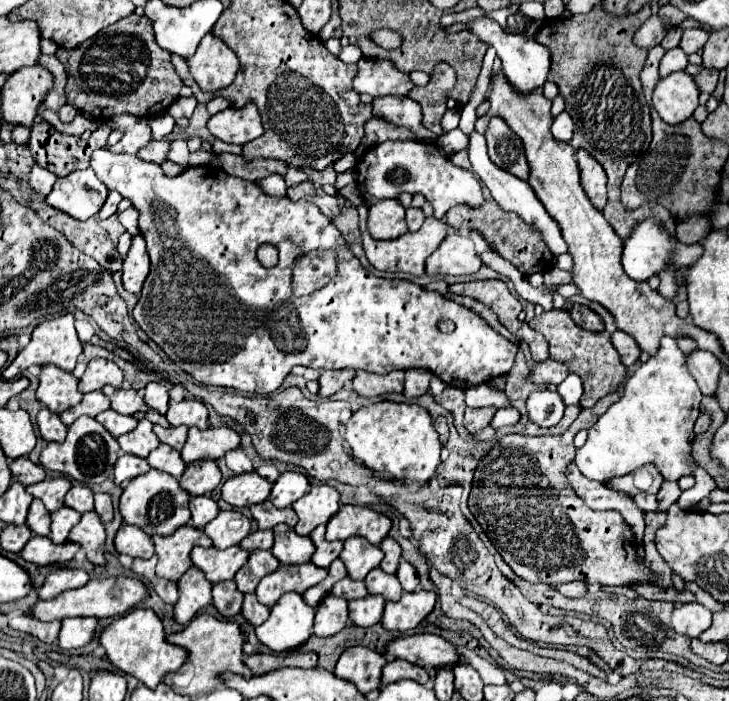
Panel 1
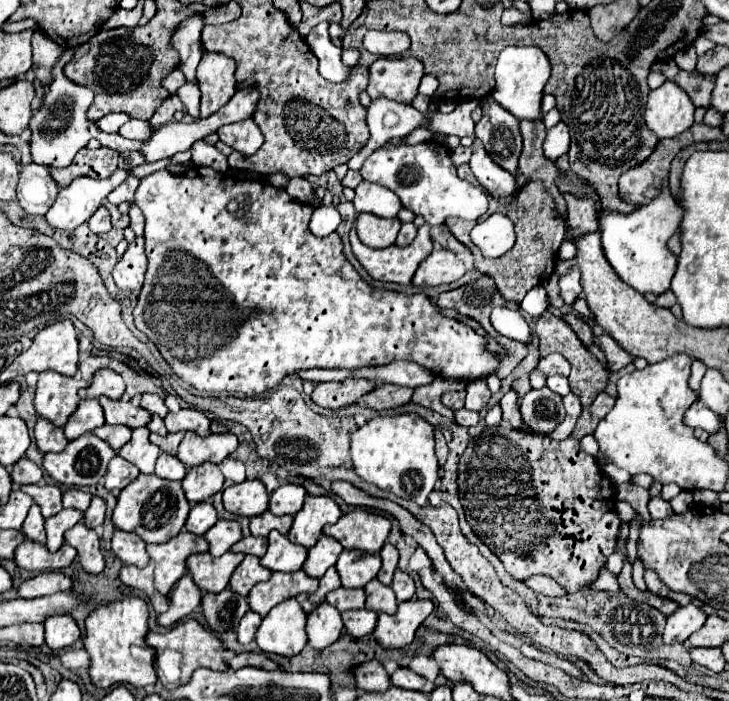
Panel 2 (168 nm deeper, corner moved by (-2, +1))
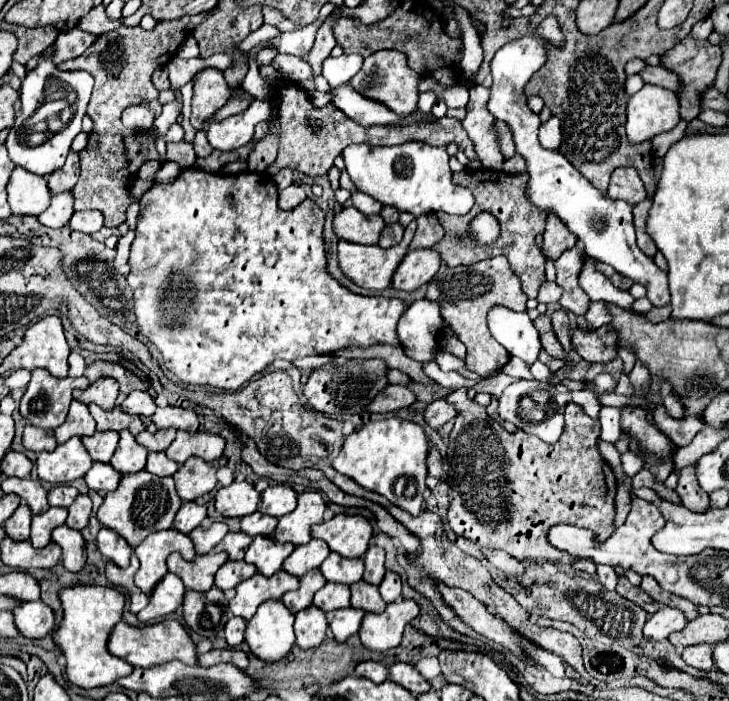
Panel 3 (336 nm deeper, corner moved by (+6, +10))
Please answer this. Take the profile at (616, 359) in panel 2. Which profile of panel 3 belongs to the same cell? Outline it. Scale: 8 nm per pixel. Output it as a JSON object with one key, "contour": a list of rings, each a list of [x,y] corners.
{"contour":[[[601,326],[591,332],[571,328],[571,342],[587,362],[609,362],[617,356],[617,332],[611,326]]]}

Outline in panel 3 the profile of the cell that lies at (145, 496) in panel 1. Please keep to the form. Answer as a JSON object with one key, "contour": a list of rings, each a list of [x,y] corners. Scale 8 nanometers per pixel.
{"contour":[[[141,470],[139,474],[131,474],[131,476],[127,474],[121,478],[119,488],[105,496],[97,512],[97,518],[105,528],[115,530],[121,538],[127,540],[129,546],[135,548],[149,534],[171,528],[179,508],[181,508],[181,498],[177,496],[173,478],[155,478],[153,474],[147,474],[145,470]]]}

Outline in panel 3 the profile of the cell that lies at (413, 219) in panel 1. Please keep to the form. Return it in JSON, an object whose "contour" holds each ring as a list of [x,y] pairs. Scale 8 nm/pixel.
{"contour":[[[391,224],[391,226],[385,226],[383,232],[381,232],[381,238],[379,238],[379,246],[383,248],[391,248],[395,244],[399,244],[403,238],[403,228],[399,224]]]}

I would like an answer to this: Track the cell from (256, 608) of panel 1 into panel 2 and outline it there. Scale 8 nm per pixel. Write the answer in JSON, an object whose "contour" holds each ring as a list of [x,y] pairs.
{"contour":[[[247,611],[245,617],[241,619],[241,623],[237,625],[237,635],[239,635],[239,643],[251,643],[255,639],[255,633],[261,625],[261,615],[255,611]]]}

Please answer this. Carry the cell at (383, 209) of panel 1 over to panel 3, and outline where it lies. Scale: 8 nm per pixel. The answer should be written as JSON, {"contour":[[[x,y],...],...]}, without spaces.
{"contour":[[[355,206],[343,208],[333,218],[333,232],[339,240],[353,244],[377,244],[385,222],[381,216],[365,216]]]}

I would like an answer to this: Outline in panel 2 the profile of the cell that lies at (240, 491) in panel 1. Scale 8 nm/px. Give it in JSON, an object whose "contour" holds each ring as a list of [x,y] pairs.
{"contour":[[[245,479],[223,491],[223,505],[235,515],[253,517],[267,509],[269,493],[259,479]]]}

